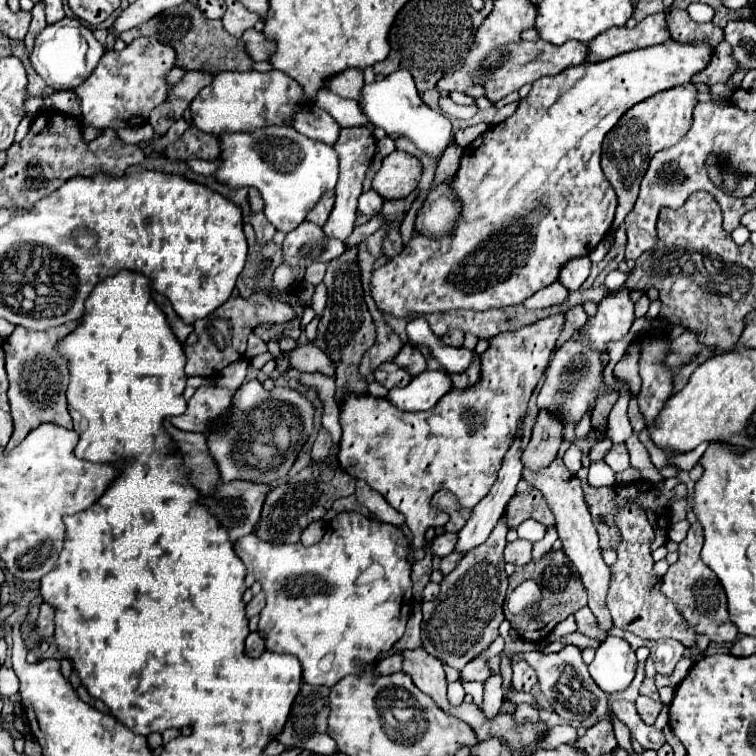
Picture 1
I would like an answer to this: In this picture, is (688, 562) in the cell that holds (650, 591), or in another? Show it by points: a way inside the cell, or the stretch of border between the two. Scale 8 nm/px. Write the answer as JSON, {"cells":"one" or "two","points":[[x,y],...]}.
{"cells":"two","points":[[662,577],[661,591],[664,593],[664,596],[676,605],[678,612],[694,630],[697,630],[697,633]]}

